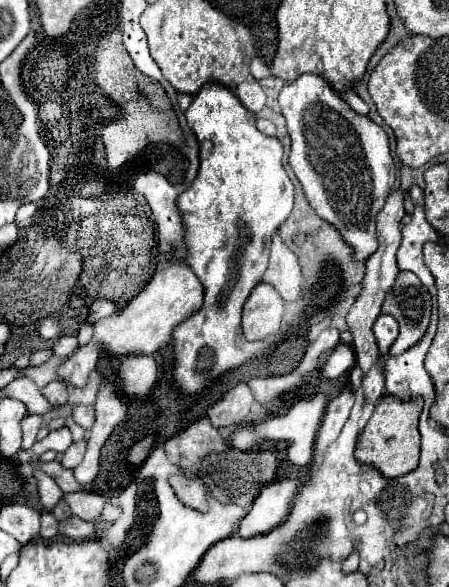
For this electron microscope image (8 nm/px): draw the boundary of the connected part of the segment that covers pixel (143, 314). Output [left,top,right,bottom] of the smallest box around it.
[56,261,204,387]

